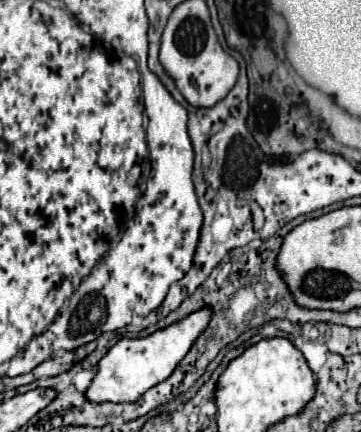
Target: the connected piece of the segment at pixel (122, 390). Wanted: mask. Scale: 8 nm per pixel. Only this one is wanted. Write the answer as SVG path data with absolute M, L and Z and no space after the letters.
M210 306L190 312L182 320L156 330L144 338L122 338L118 340L108 354L98 362L98 372L86 390L88 400L92 402L136 402L148 388L166 380L180 360L188 354L196 338L206 330L212 318Z

